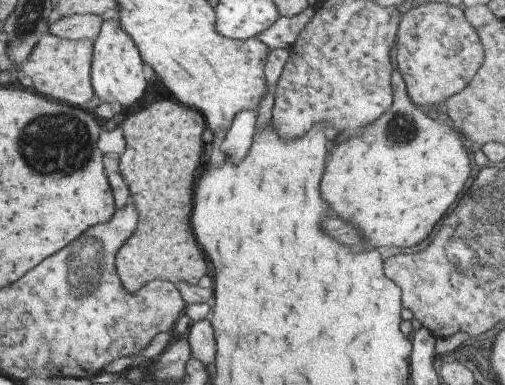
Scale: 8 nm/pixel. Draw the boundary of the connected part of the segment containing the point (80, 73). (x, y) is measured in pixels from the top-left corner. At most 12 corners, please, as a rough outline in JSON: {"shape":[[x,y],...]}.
{"shape":[[43,35],[21,69],[41,96],[90,109],[93,41]]}

